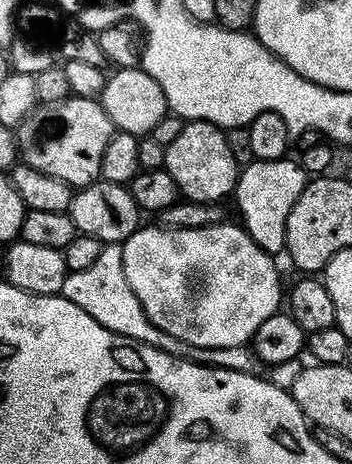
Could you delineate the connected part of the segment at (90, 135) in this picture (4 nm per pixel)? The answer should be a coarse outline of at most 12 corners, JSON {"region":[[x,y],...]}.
{"region":[[97,99],[17,124],[20,162],[74,189],[101,179],[114,130]]}

